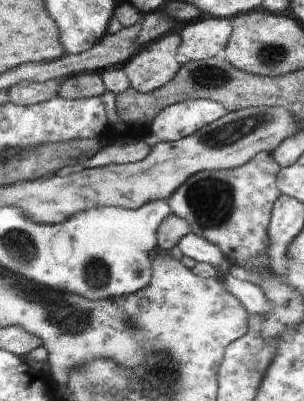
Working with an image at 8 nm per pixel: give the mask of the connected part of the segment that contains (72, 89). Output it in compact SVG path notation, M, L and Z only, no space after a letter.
M84 72L61 79L57 95L64 99L81 100L100 97L106 91L101 73Z

